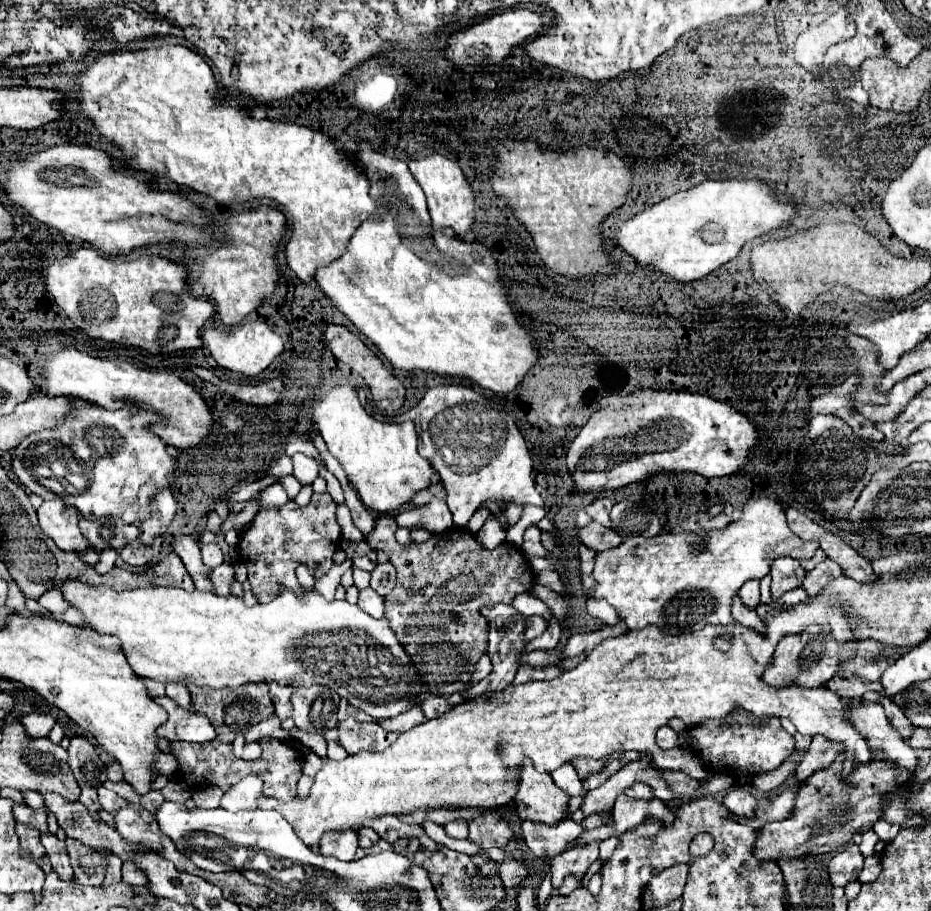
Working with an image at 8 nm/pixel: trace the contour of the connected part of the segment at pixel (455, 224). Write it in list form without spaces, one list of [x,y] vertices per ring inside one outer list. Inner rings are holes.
[[[435,153],[435,155],[423,157],[423,159],[411,161],[409,169],[411,169],[413,177],[417,179],[417,183],[421,185],[421,189],[427,195],[427,207],[429,207],[429,213],[431,213],[433,229],[451,227],[457,233],[457,237],[463,237],[473,223],[475,195],[473,195],[471,185],[465,181],[459,165],[453,163],[451,159]]]

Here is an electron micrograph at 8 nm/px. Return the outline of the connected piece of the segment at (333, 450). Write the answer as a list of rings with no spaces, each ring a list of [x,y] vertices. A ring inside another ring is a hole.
[[[353,385],[323,389],[311,407],[311,419],[327,443],[329,453],[339,459],[361,501],[377,513],[397,511],[411,497],[431,485],[433,467],[417,453],[417,431],[413,421],[381,423],[367,415]]]

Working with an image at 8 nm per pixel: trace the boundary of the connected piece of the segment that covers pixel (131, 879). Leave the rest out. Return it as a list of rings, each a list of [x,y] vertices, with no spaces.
[[[127,861],[123,863],[123,883],[131,887],[141,887],[147,885],[147,879],[143,877],[143,873],[139,873],[139,869],[135,869],[135,865],[131,865],[131,861]]]

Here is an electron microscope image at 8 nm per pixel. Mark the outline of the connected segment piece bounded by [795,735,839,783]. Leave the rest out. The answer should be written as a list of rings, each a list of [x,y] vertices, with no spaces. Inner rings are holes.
[[[815,735],[809,751],[805,753],[803,761],[795,769],[795,779],[799,783],[807,781],[813,773],[827,769],[831,765],[831,761],[835,761],[837,755],[839,755],[839,745],[831,745],[831,741],[827,741],[825,737]]]

